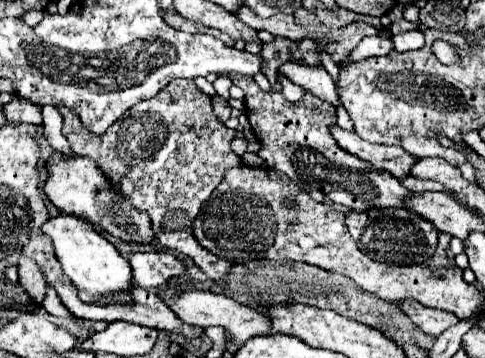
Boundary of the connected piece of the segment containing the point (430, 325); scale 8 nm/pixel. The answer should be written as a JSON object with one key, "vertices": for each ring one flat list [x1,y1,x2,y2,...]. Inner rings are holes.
{"vertices":[[407,299,407,301,399,301,397,303,403,313,407,313,407,317,411,317,411,321,427,335,441,335,445,329,449,329,451,325,455,325,459,319,447,311,439,311,439,309,429,309,423,307,419,301]]}

